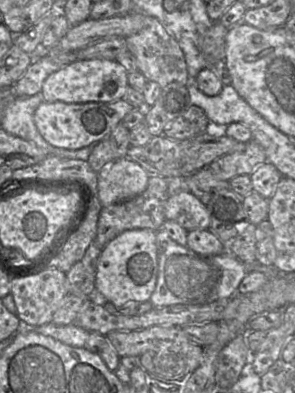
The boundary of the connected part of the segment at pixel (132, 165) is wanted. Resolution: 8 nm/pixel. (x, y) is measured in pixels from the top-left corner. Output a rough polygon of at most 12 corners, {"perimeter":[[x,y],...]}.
{"perimeter":[[119,158],[98,174],[102,206],[145,191],[151,174]]}

